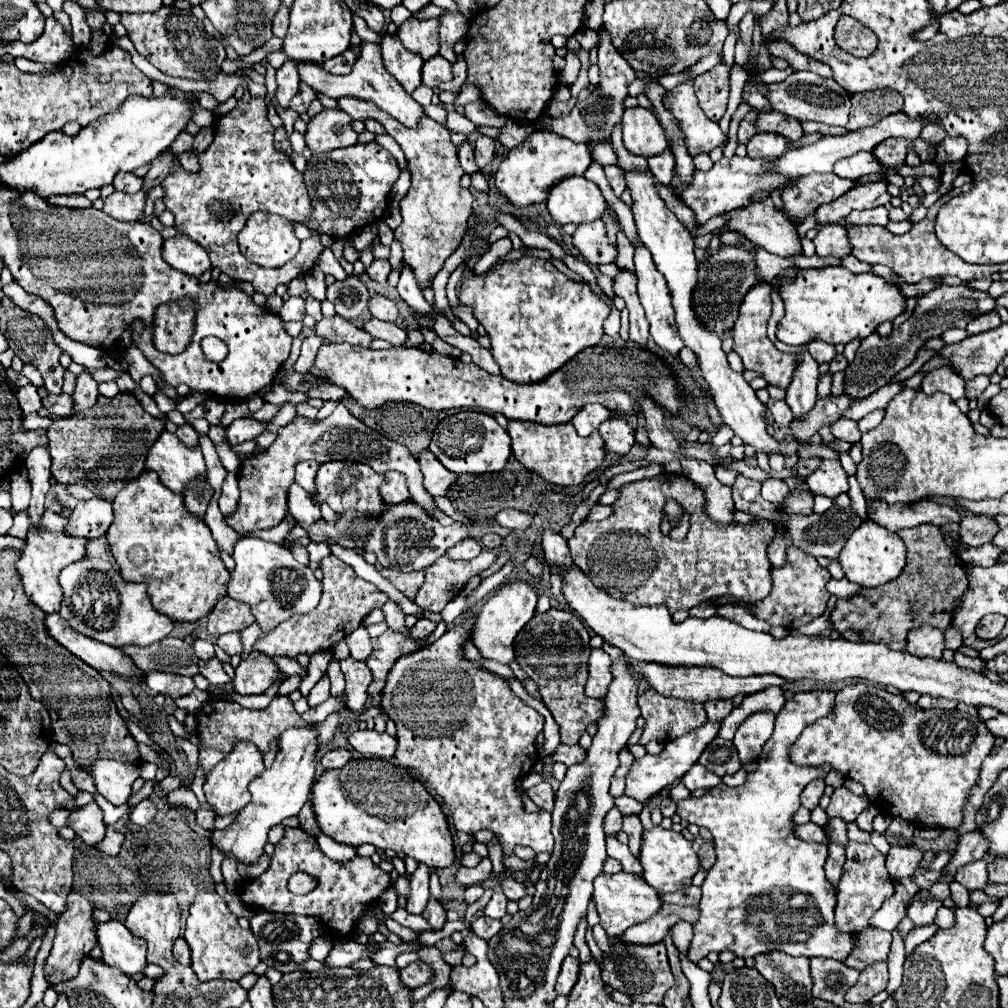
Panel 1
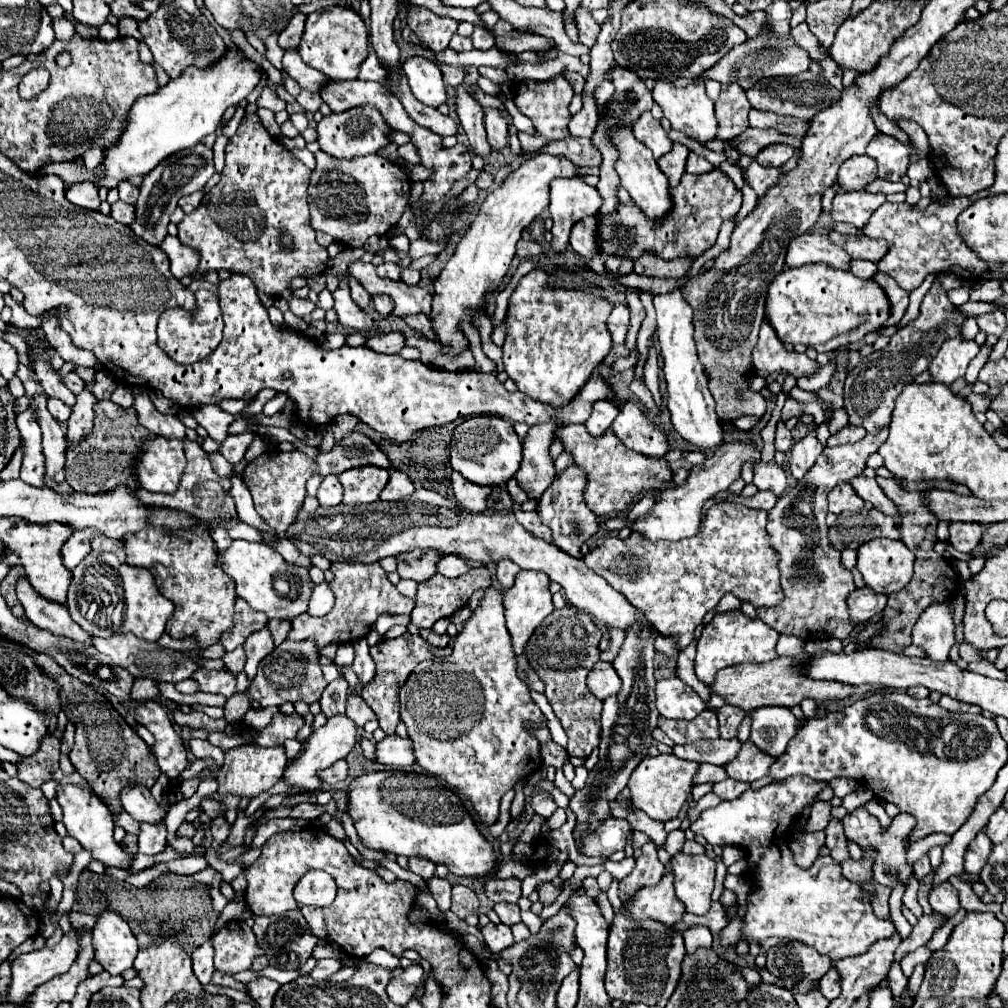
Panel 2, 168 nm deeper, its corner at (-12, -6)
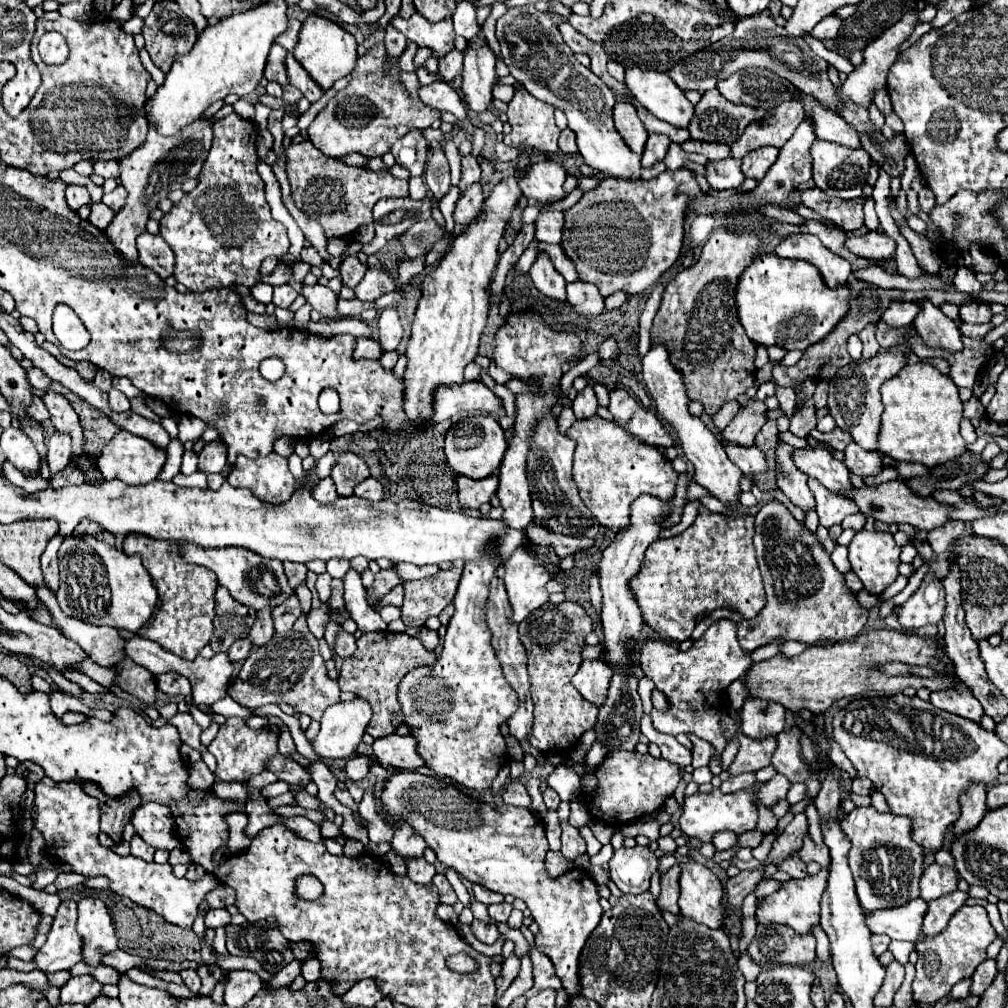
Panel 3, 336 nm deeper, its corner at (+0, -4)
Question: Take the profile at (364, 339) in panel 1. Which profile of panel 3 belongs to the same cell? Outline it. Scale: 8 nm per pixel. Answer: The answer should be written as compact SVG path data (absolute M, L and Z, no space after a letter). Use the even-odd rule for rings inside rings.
M385 308L381 312L381 326L379 326L379 344L383 352L397 350L403 336L403 328L395 308Z

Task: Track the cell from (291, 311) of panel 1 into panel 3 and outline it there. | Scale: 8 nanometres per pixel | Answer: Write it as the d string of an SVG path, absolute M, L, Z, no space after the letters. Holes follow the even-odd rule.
M289 284L275 286L275 292L273 292L273 304L275 304L275 306L279 306L279 308L289 308L295 298L297 298L297 292L295 292Z

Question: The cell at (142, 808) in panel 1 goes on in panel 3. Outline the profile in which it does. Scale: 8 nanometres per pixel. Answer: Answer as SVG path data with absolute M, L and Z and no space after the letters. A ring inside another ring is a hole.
M133 836L133 840L131 840L131 854L137 856L137 858L143 858L145 862L151 862L153 854L155 854L155 848L151 848L145 840L141 840L141 836Z

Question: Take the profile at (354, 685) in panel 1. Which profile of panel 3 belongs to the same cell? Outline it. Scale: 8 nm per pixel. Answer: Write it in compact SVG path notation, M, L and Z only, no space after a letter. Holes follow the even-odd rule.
M339 632L337 640L335 640L335 652L337 652L337 656L339 656L339 658L351 658L355 650L357 650L357 646L355 646L353 634Z

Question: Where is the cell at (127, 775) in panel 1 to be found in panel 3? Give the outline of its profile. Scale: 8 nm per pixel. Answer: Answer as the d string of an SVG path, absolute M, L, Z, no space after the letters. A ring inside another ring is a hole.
M159 802L139 804L133 810L131 824L135 826L135 832L153 848L163 848L171 852L175 846L179 846L173 814L167 806Z

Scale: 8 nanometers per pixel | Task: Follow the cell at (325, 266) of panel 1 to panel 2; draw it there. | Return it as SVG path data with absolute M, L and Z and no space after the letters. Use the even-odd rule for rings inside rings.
M345 280L339 282L337 290L333 292L333 310L337 314L337 322L347 326L347 328L353 328L353 330L365 330L365 328L371 328L373 326L373 320L353 302L351 294L349 294L349 286Z

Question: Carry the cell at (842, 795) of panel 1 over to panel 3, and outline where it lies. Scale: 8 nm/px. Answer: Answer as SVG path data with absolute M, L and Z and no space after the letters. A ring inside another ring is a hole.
M873 806L869 808L855 808L851 814L847 814L841 820L841 830L851 842L849 850L849 868L855 878L857 886L857 896L859 902L865 910L877 910L877 908L897 908L907 904L909 900L919 896L919 878L923 874L921 864L923 864L923 852L919 844L911 840L911 820L905 816L895 816L895 814L879 814Z

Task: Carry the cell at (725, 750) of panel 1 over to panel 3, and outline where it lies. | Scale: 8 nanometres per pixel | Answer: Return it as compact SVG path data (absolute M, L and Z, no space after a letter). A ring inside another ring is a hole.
M739 736L739 752L733 758L729 766L729 776L739 776L743 772L757 772L759 768L765 768L771 764L771 756L777 748L777 740L753 740L749 736Z

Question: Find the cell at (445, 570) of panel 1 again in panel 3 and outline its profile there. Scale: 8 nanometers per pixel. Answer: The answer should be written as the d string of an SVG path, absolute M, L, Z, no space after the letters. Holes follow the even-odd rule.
M457 560L449 570L441 570L437 576L403 584L405 602L401 606L401 620L405 626L421 628L429 616L439 616L439 612L453 602L463 566L463 560Z

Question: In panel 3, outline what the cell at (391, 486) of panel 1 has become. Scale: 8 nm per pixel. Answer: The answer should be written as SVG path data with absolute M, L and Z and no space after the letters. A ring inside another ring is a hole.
M367 478L363 480L361 484L357 484L355 488L355 494L361 496L361 498L367 498L371 502L377 502L377 500L383 500L383 494L385 494L385 486L377 480L377 478Z

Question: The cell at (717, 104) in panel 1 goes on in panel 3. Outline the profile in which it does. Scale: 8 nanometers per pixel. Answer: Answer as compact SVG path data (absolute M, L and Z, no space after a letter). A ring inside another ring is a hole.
M709 90L697 104L695 118L689 124L689 134L693 140L733 144L745 126L753 120L759 120L763 114L765 110L737 106L725 100L721 92Z

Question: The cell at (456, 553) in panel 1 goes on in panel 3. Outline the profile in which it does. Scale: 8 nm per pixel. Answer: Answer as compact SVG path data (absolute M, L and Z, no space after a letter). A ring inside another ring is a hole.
M397 564L397 570L401 572L401 578L407 580L419 580L419 578L429 578L435 576L441 568L439 566L417 566L417 564Z

